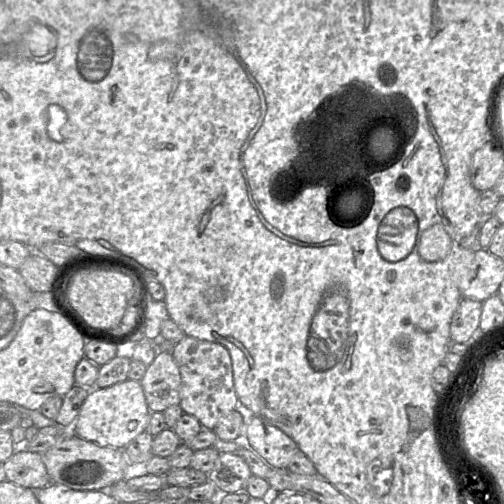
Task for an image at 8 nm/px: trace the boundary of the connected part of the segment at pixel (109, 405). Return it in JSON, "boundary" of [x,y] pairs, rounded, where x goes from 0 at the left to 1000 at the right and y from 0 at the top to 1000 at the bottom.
{"boundary":[[[252,752],[210,770],[179,772],[141,855],[198,887],[246,891],[268,867],[290,855],[298,823],[278,756]]]}

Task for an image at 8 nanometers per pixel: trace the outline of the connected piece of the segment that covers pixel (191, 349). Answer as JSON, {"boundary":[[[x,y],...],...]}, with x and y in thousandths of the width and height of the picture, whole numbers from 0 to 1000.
{"boundary":[[[367,665],[357,679],[341,687],[337,698],[359,744],[355,802],[363,819],[387,827],[401,851],[423,853],[438,831],[474,804],[452,694],[438,683]]]}

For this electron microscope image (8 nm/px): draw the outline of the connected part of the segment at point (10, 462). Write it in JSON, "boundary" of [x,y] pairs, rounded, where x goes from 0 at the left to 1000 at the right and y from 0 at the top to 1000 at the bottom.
{"boundary":[[[34,889],[6,919],[16,954],[60,970],[81,970],[101,958],[83,901]]]}

